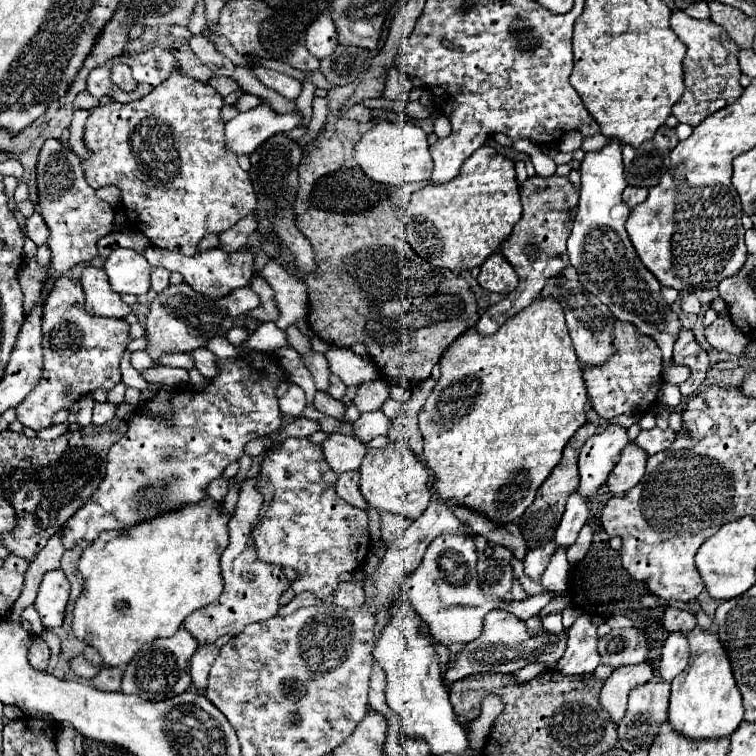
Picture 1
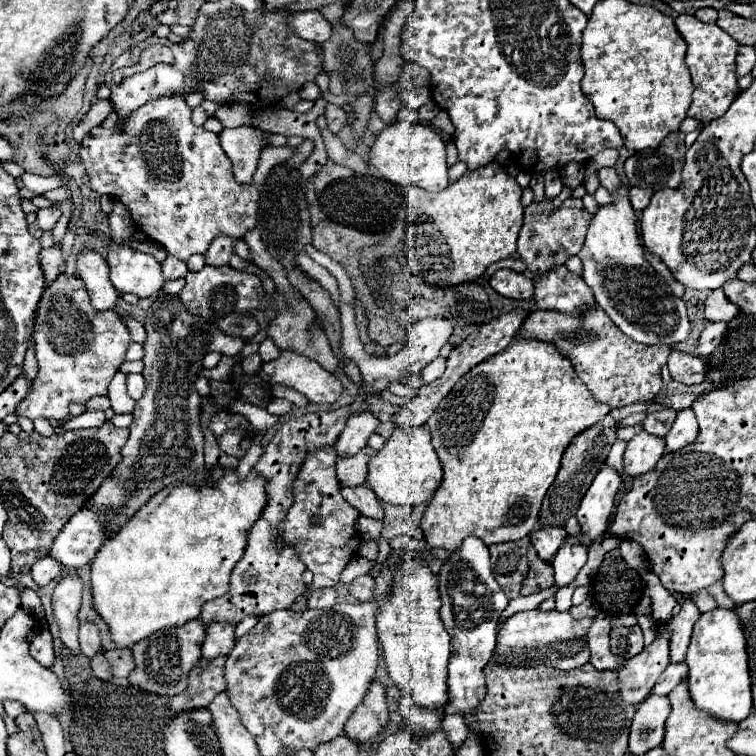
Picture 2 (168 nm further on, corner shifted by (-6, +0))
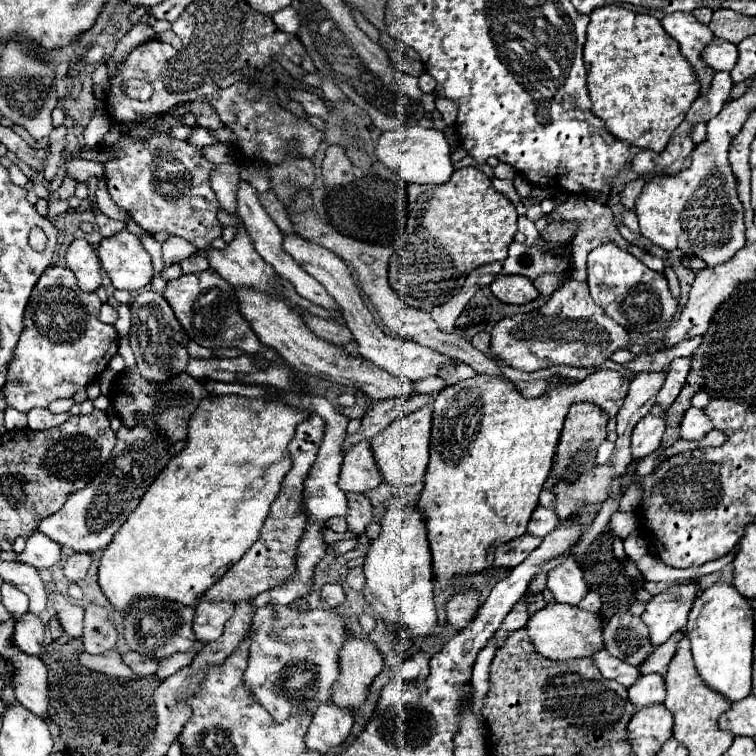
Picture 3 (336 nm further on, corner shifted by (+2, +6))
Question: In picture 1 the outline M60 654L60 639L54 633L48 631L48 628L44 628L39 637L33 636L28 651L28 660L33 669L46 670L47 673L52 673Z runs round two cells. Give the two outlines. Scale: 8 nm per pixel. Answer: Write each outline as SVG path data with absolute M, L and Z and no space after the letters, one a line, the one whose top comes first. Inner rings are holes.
M44 628L39 637L42 637L42 639L44 639L45 643L48 645L48 648L50 648L51 658L49 665L45 670L47 673L52 673L61 654L60 639L57 637L57 635L51 631L48 631L48 628Z
M33 636L33 640L28 651L28 660L33 669L44 671L51 658L51 651L42 637Z

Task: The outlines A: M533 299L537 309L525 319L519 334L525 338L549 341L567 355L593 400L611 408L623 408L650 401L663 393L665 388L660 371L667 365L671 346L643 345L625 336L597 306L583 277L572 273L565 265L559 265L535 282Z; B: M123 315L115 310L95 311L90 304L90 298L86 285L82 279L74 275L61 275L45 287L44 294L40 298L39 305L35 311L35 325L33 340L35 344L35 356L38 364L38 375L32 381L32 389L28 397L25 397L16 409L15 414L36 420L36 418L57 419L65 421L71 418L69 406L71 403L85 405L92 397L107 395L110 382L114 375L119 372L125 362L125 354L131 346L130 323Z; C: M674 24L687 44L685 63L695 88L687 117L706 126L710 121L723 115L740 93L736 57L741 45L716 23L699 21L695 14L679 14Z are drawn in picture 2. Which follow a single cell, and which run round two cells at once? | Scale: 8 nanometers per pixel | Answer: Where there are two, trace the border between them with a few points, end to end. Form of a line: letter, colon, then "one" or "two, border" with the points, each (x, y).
A: two, border (598, 307), (580, 315), (564, 314), (555, 310), (550, 311), (537, 308)
B: one
C: one

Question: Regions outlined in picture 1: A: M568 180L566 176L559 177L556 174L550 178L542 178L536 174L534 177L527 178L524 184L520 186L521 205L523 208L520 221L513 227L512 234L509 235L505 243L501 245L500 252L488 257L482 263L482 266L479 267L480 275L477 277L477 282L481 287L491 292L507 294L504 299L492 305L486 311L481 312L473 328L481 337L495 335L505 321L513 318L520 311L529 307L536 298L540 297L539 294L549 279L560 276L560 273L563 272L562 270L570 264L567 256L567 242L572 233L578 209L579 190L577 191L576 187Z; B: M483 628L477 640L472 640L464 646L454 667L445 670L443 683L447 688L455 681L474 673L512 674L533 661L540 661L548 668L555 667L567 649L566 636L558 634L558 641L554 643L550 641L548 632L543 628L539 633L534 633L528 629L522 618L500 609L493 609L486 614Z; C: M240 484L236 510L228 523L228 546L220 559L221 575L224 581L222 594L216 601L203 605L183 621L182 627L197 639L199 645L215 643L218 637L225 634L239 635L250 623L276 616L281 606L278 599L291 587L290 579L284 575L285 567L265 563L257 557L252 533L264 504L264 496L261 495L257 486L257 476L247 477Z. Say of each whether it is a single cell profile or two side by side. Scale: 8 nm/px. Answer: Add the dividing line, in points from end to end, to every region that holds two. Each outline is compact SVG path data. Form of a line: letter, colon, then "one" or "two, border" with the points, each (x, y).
A: two, border (500, 251), (513, 268), (518, 279), (515, 288), (507, 294)
B: one
C: one

